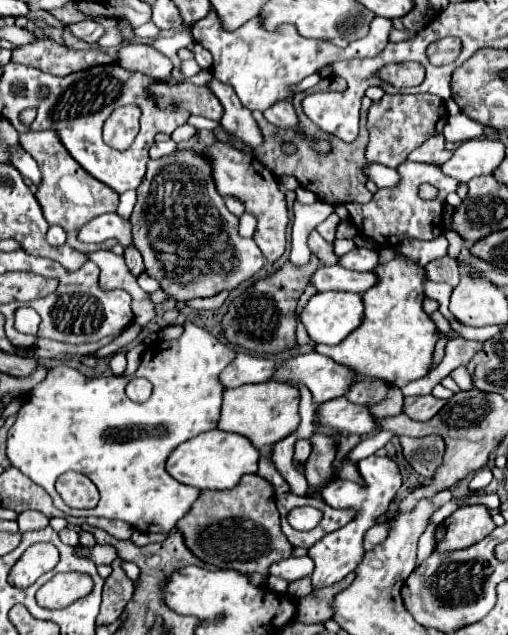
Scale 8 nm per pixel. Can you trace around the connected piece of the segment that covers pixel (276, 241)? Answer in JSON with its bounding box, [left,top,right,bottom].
[205,141,289,263]

